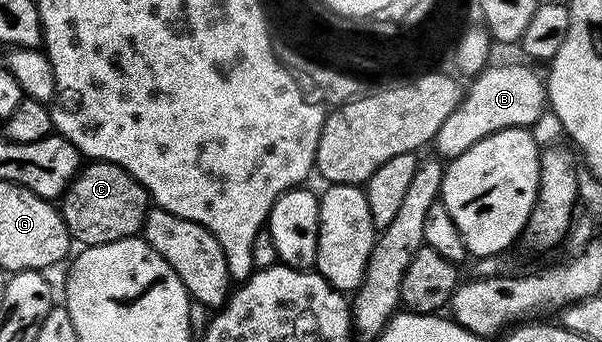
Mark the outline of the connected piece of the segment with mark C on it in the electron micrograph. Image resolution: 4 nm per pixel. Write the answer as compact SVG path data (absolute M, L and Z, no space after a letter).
M92 161L71 181L59 209L72 239L82 247L91 247L136 237L142 231L150 206L150 196L142 184L123 167L107 161Z

